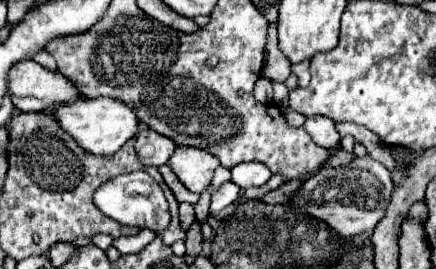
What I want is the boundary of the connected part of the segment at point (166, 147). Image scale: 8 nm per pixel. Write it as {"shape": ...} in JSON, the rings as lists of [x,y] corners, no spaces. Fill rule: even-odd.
{"shape":[[[142,128],[136,136],[136,154],[146,166],[162,166],[170,160],[176,144],[170,138],[164,138],[162,134]]]}

